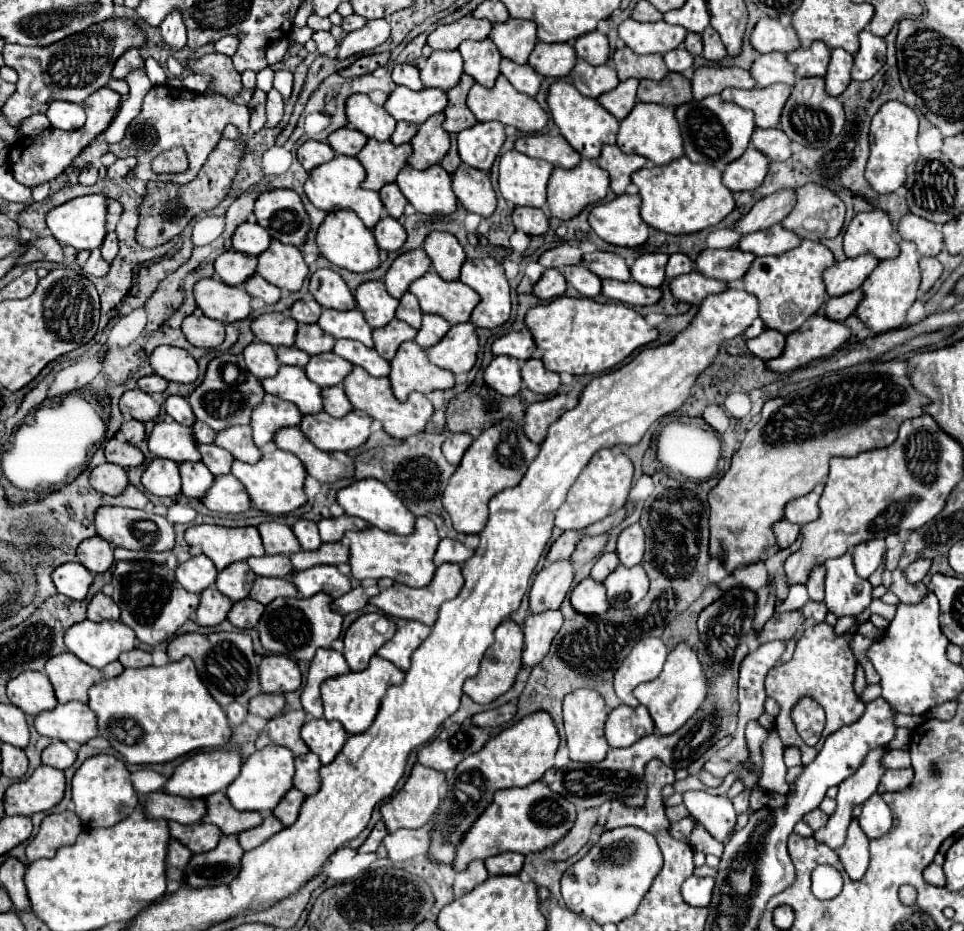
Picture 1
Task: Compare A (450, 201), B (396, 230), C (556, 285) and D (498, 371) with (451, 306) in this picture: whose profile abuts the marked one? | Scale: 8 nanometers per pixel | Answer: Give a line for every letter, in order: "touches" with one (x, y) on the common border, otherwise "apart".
A: apart
B: apart
C: apart
D: apart

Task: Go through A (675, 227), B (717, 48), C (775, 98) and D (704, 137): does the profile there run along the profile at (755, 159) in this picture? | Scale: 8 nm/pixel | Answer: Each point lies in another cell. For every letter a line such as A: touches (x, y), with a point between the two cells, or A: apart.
A: touches (724, 185)
B: apart
C: apart
D: touches (734, 160)

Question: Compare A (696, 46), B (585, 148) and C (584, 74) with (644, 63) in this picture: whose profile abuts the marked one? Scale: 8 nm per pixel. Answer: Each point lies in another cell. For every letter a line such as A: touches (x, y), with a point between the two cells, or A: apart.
A: apart
B: apart
C: touches (616, 72)

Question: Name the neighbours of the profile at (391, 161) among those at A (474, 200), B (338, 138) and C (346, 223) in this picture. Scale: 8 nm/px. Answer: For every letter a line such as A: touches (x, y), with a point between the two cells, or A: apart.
A: apart
B: touches (362, 148)
C: apart

